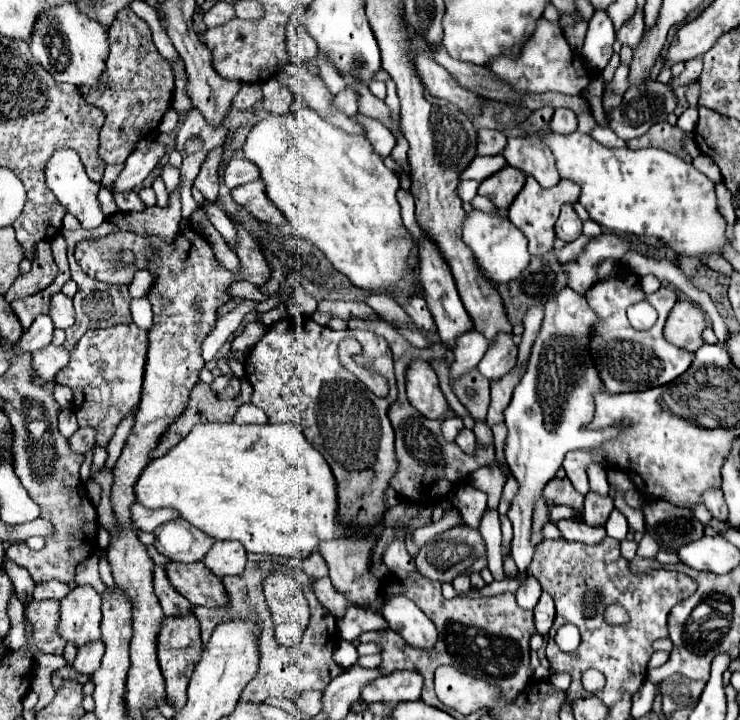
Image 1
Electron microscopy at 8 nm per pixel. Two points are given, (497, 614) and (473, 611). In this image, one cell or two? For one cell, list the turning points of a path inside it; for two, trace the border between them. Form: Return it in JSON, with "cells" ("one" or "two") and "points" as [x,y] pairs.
{"cells":"one","points":[[485,609]]}

